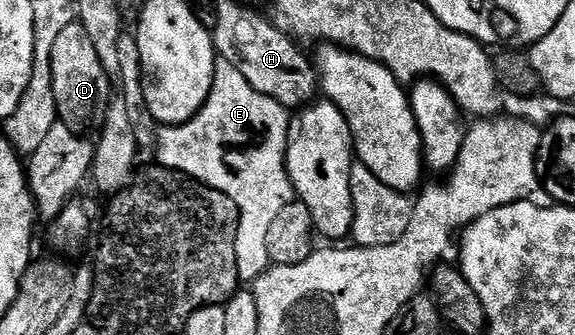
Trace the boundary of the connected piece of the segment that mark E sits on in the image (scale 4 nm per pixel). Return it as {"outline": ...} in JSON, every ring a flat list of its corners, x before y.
{"outline":[[218,58,214,62,214,77,212,78,212,90,208,98,194,117,183,124,168,124,159,127,157,163,163,168,171,168,182,172,186,176,198,180,201,184,207,184,210,188,220,189,230,203,236,209,236,227,234,230,234,245,236,246,236,266,238,267,238,279,242,282,253,282,271,267,268,258,266,239,268,238,268,226,272,226,276,214,284,210,284,206,295,203,294,187,290,181,290,175,286,169,286,147,290,145,290,121,291,113,280,102,260,94,260,90,252,90,232,66,232,62]]}

